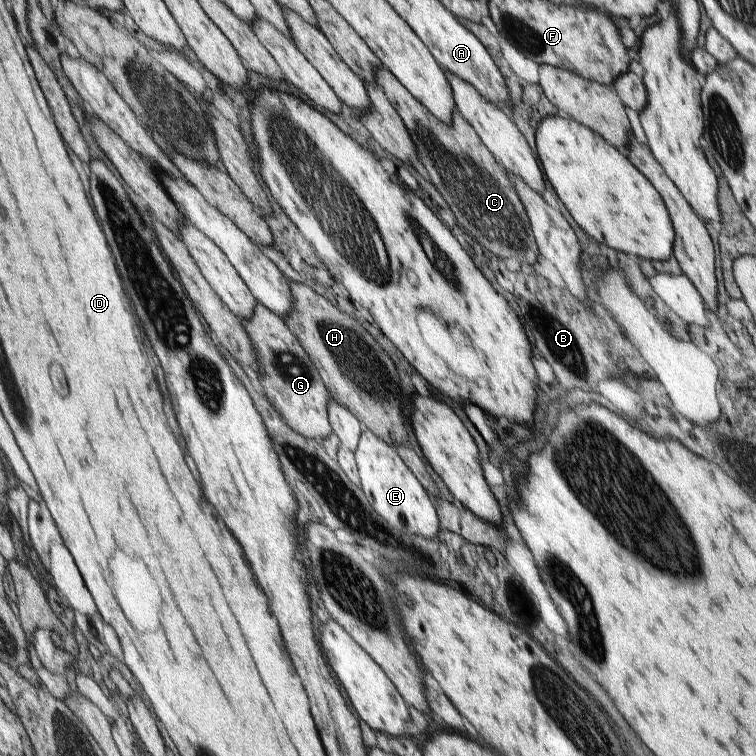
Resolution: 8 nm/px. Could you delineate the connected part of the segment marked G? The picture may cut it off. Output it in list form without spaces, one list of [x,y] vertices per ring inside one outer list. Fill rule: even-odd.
[[[262,304],[256,306],[252,317],[243,321],[262,362],[258,375],[267,399],[294,432],[300,432],[302,436],[315,441],[316,438],[328,438],[333,433],[328,416],[332,395],[305,347],[298,342],[295,334],[290,332],[278,315]]]

